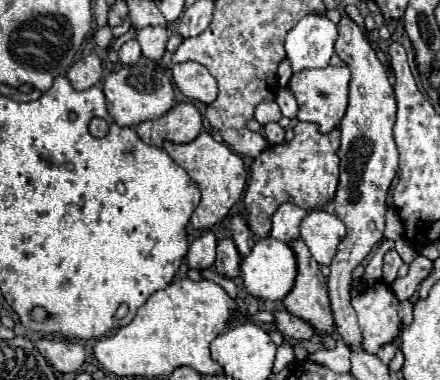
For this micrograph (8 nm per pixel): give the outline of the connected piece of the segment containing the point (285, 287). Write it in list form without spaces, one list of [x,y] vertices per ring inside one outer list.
[[[273,238],[257,240],[257,244],[251,248],[251,252],[247,256],[243,256],[239,270],[241,270],[243,286],[245,286],[247,294],[261,298],[261,300],[283,300],[287,296],[287,292],[291,290],[295,274],[297,274],[295,256],[293,256],[291,248],[285,242],[279,242]]]

